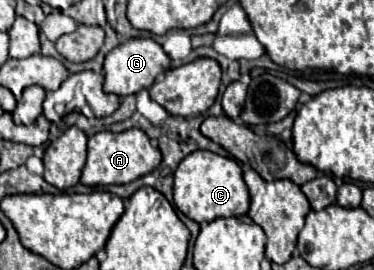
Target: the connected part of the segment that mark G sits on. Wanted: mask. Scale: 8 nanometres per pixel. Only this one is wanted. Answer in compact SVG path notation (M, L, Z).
M129 39L129 41L117 45L115 49L111 49L107 53L105 63L103 63L103 73L105 73L103 91L115 93L119 97L135 95L137 91L147 89L155 81L155 77L159 73L163 73L165 69L169 69L169 65L171 65L169 55L153 39Z

